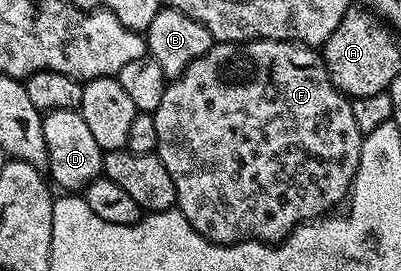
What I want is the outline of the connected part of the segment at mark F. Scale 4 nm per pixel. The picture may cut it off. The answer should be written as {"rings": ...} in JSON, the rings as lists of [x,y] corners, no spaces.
{"rings":[[[244,40],[240,44],[228,44],[225,42],[216,42],[211,48],[207,50],[200,58],[193,60],[189,66],[186,67],[182,73],[173,77],[167,83],[164,90],[164,99],[161,100],[158,109],[152,113],[154,121],[156,122],[156,138],[158,139],[158,146],[156,154],[164,162],[164,166],[168,170],[168,174],[172,174],[172,182],[176,186],[176,198],[178,199],[176,208],[177,211],[184,214],[184,218],[188,218],[188,222],[201,236],[208,238],[215,244],[239,244],[242,240],[261,240],[263,242],[281,242],[289,236],[293,228],[298,225],[306,223],[308,220],[317,220],[327,214],[333,213],[334,208],[338,203],[347,199],[350,185],[354,183],[354,175],[358,169],[358,159],[360,158],[360,150],[362,149],[362,137],[364,135],[363,129],[358,129],[358,120],[354,117],[354,108],[351,97],[344,95],[344,93],[330,81],[330,75],[326,69],[326,62],[322,58],[322,53],[317,47],[300,44],[297,40]]]}

